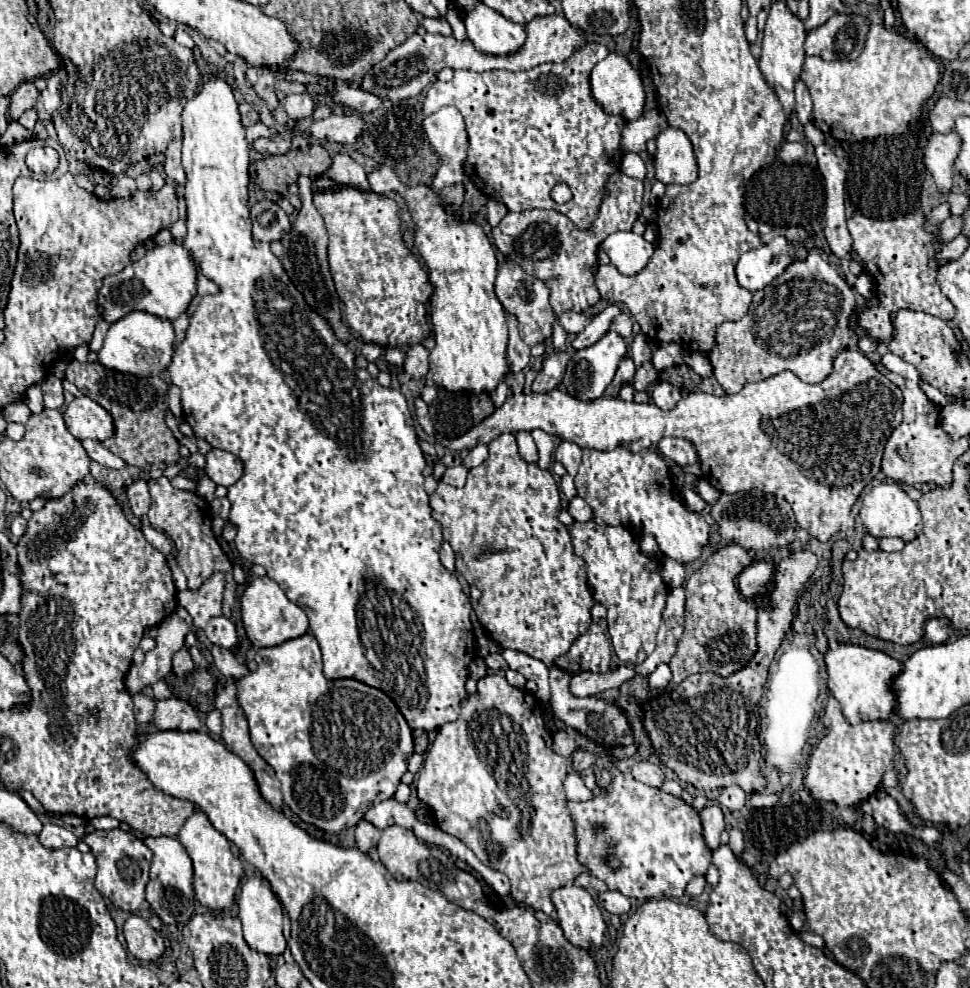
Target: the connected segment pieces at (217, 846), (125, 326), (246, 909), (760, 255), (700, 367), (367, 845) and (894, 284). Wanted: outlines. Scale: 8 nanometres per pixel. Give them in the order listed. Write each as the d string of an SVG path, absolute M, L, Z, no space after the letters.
M194 812L178 832L178 840L190 854L194 862L194 890L196 900L210 910L230 910L236 898L236 890L240 880L244 878L242 862L230 852L230 842L224 834L220 834L208 820L204 812Z
M134 310L114 322L104 338L104 346L98 352L98 360L112 370L122 370L126 374L154 376L168 368L174 354L174 328L172 322L142 310Z
M248 878L242 888L240 888L240 896L236 900L238 904L238 918L242 922L244 928L244 940L248 942L248 946L256 952L262 952L266 956L280 956L286 950L286 938L282 934L282 908L278 904L278 900L274 898L274 894L262 884L260 878Z
M776 236L768 244L744 252L736 264L740 286L750 292L766 288L794 262L794 256L796 244L784 236Z
M692 352L692 354L684 354L684 362L698 374L698 376L712 376L712 366L708 362L706 356Z
M366 820L358 822L358 826L356 826L356 848L368 854L370 848L376 848L380 834L382 832L376 826L372 826L370 822L366 822Z
M856 212L848 220L848 230L854 238L852 250L864 260L866 270L876 280L876 292L880 300L876 306L864 308L860 312L858 324L870 338L878 342L892 338L892 312L898 312L900 308L922 310L940 320L954 318L954 306L950 306L950 300L938 290L936 270L928 268L928 258L942 248L942 244L934 242L938 230L928 234L924 232L922 224L924 216L920 214L908 214L894 220L874 220Z

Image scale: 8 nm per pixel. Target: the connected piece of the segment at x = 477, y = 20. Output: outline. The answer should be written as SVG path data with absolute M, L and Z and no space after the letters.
M478 4L470 14L466 14L464 24L468 40L482 54L508 56L518 52L526 42L526 30L522 26L502 18L502 14L484 4Z

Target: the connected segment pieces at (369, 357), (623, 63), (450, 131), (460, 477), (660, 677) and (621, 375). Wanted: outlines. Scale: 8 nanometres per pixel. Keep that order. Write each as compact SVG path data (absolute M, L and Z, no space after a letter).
M364 343L361 354L368 362L374 362L378 357L384 353L384 349L376 344Z
M610 52L604 60L600 60L594 66L594 70L590 74L590 84L592 84L592 96L594 96L594 100L608 114L618 114L626 122L632 122L634 118L642 116L642 112L644 112L644 100L646 100L644 86L642 86L642 80L640 80L638 70L628 62L626 56L616 54L616 52Z
M446 106L436 114L424 118L424 132L430 140L430 146L440 156L440 168L432 180L434 190L444 186L460 184L464 180L464 160L466 160L466 126L462 114L454 106Z
M452 466L452 468L446 468L442 482L456 486L456 488L462 488L464 482L466 482L466 474L468 474L468 470L464 466Z
M658 664L658 668L648 676L648 686L650 688L666 688L672 680L672 672L668 664Z
M624 358L616 370L616 376L612 380L612 384L606 388L606 396L618 396L620 388L624 384L630 384L632 378L634 378L634 372L636 372L636 366L632 362L632 358Z

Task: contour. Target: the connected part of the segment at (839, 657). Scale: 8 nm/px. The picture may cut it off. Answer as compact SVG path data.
M836 644L828 648L824 662L828 670L828 688L832 696L840 702L842 714L850 724L860 724L866 720L894 722L894 718L898 718L896 692L892 688L894 678L902 672L902 664L898 660L864 646Z

